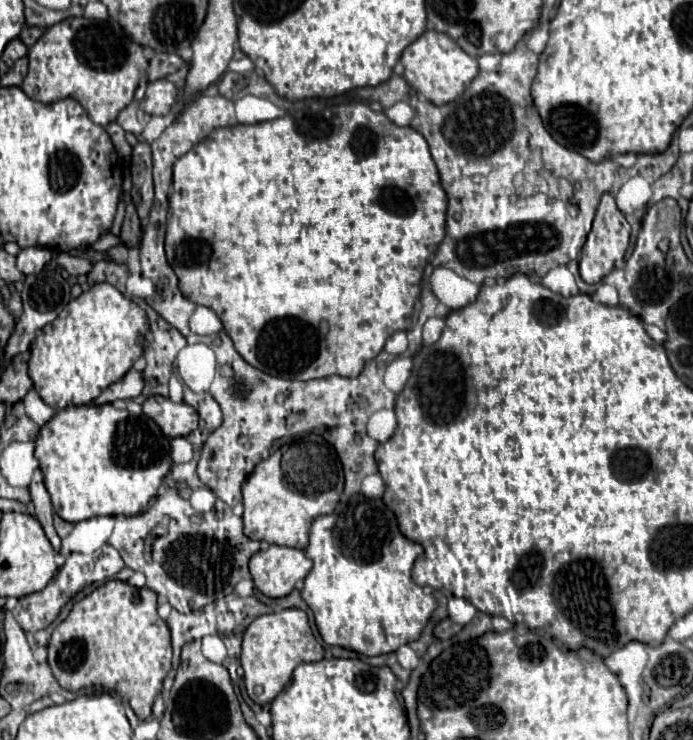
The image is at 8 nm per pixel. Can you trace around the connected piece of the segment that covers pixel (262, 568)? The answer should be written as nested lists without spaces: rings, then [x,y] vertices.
[[[269,546],[249,560],[255,588],[269,598],[287,596],[295,588],[295,582],[309,574],[311,566],[313,562],[301,550],[287,546]]]

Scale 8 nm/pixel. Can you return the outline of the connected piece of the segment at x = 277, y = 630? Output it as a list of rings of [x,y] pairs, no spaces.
[[[287,608],[271,614],[257,616],[243,634],[241,666],[247,694],[257,704],[269,704],[291,680],[291,672],[301,662],[319,662],[323,658],[323,646],[315,640],[307,614],[297,608]]]

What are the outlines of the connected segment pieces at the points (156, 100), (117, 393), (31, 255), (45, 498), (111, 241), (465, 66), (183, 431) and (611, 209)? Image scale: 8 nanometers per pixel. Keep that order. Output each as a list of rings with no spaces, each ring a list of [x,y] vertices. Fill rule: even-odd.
[[[157,80],[157,82],[149,82],[145,98],[143,98],[143,110],[147,114],[169,114],[171,106],[177,100],[177,88],[169,82],[169,80]]]
[[[131,368],[119,382],[115,382],[107,390],[103,390],[103,394],[95,400],[95,404],[107,404],[117,398],[121,398],[121,400],[137,398],[141,392],[143,392],[143,374],[137,372],[135,368]]]
[[[23,248],[17,256],[17,268],[27,274],[38,274],[43,271],[45,264],[55,256],[53,250],[47,248]]]
[[[37,470],[35,476],[33,476],[33,482],[29,486],[29,494],[31,494],[31,502],[33,502],[33,510],[35,510],[35,518],[41,522],[43,530],[45,530],[45,536],[49,538],[49,542],[53,544],[55,548],[55,554],[59,554],[61,550],[61,540],[53,528],[53,506],[51,506],[51,498],[49,498],[49,492],[43,484],[43,476],[41,472]]]
[[[105,232],[105,234],[93,244],[93,248],[99,250],[99,252],[107,252],[109,248],[113,248],[113,246],[117,246],[117,244],[119,244],[119,238],[117,238],[115,234],[111,234],[111,232]]]
[[[425,30],[413,44],[409,44],[403,50],[401,64],[405,68],[403,78],[407,80],[407,84],[417,94],[421,94],[429,102],[433,102],[435,106],[453,102],[457,96],[461,96],[465,92],[467,84],[471,84],[471,80],[479,72],[477,58],[469,56],[467,52],[463,52],[455,44],[455,40],[451,40],[447,34],[437,32],[437,30]]]
[[[149,396],[143,402],[143,414],[149,416],[167,438],[187,436],[197,428],[197,412],[185,402],[171,402],[163,396]]]
[[[603,194],[597,214],[595,214],[595,220],[593,220],[593,228],[587,236],[587,242],[583,246],[583,254],[579,260],[579,274],[587,284],[601,282],[615,268],[615,262],[623,260],[625,250],[629,246],[629,234],[631,234],[629,222],[625,220],[623,212],[619,212],[615,198],[611,194]]]

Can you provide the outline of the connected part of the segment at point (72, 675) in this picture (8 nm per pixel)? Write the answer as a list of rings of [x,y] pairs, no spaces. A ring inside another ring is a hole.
[[[109,580],[93,590],[83,600],[75,602],[69,616],[53,630],[49,640],[49,666],[59,686],[77,692],[87,686],[109,688],[125,702],[131,704],[133,712],[145,720],[151,716],[155,696],[161,692],[163,678],[171,670],[171,634],[167,624],[157,616],[157,596],[149,588],[135,588],[121,580]]]

